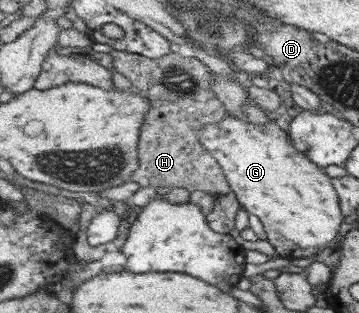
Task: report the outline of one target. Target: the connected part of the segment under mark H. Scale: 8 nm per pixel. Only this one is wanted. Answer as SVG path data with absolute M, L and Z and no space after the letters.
M116 49L109 54L116 71L153 102L143 124L144 132L141 131L141 167L130 180L142 187L160 187L162 191L173 187L185 188L189 192L208 192L214 197L231 193L233 190L223 167L210 155L210 151L204 149L200 140L202 126L208 122L221 122L228 114L225 104L212 90L212 74L208 67L196 57L180 56L176 52L158 59Z

